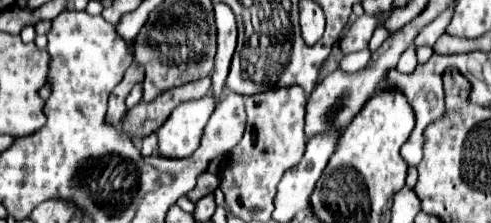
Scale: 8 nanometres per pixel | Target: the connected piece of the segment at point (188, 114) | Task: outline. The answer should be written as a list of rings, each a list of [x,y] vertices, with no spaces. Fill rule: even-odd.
[[[211,95],[181,103],[157,131],[157,155],[167,159],[189,157],[199,147],[203,127],[209,121],[215,105],[217,101]]]

